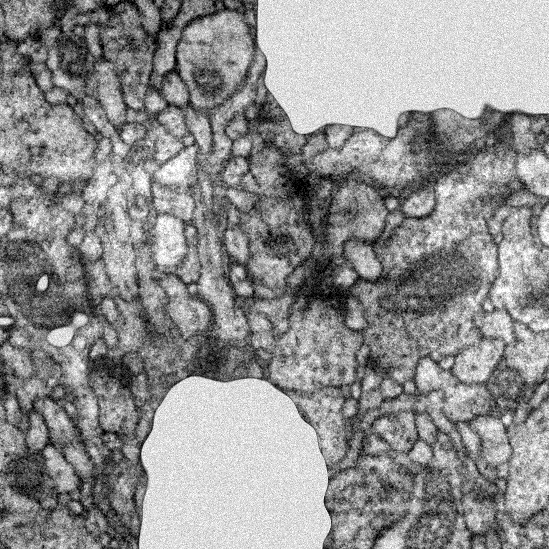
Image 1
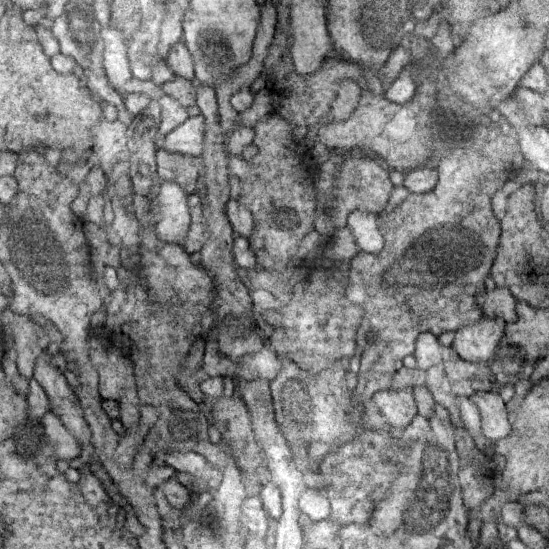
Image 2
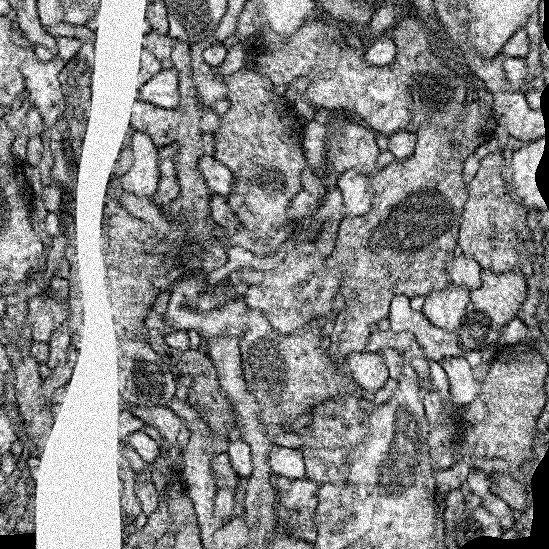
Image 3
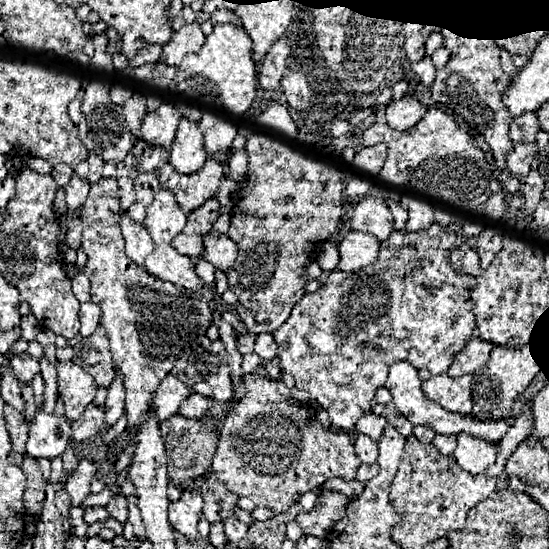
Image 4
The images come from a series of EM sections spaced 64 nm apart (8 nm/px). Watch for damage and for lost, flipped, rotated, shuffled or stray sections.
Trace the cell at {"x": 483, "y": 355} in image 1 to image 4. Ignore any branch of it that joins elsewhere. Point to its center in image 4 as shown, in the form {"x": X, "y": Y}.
{"x": 456, "y": 393}

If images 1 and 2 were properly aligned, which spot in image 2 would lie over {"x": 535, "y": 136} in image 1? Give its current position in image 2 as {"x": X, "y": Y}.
{"x": 540, "y": 113}

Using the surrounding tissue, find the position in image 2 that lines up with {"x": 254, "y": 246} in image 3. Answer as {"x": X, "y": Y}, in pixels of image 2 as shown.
{"x": 274, "y": 288}

